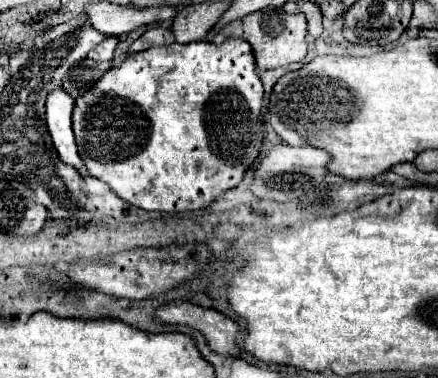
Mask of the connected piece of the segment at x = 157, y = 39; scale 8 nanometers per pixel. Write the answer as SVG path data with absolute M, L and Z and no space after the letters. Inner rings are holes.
M153 28L153 30L147 30L143 36L139 36L129 48L127 48L127 54L133 54L133 52L141 52L145 48L151 48L151 46L161 46L161 44L171 44L175 42L175 38L171 38L171 30L169 28Z

